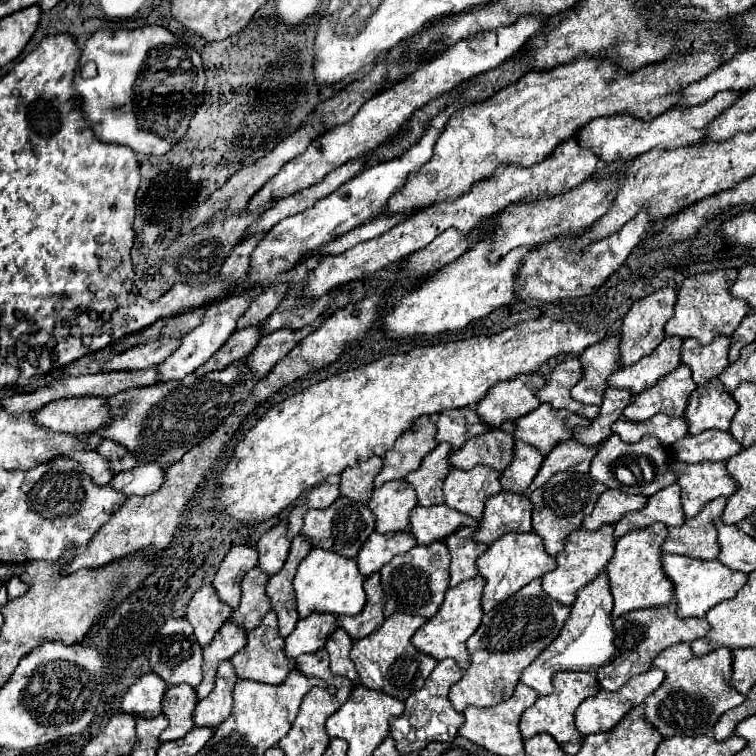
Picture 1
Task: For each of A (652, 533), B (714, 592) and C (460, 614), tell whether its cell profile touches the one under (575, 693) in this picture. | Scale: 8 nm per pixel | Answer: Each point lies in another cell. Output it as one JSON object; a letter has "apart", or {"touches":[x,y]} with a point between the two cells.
{"A":"apart","B":"apart","C":"apart"}

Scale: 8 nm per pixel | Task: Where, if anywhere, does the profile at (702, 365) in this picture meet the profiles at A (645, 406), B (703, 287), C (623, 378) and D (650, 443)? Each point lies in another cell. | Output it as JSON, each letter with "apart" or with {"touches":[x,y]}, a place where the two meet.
{"A":{"touches":[691,372]},"B":{"touches":[709,342]},"C":{"touches":[680,351]},"D":"apart"}

